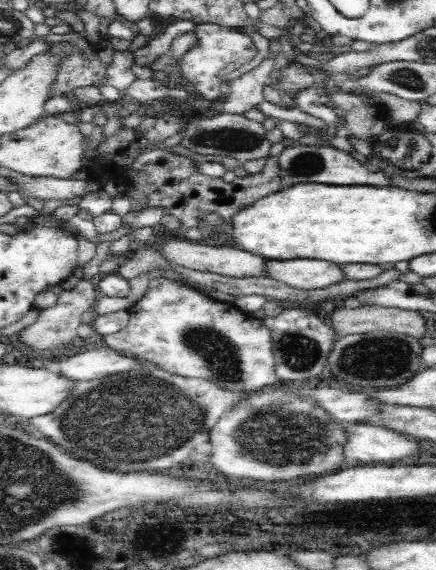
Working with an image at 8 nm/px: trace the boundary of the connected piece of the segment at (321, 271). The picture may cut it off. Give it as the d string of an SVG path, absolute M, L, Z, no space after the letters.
M268 261L272 277L296 289L324 289L346 281L346 272L338 263L328 261Z

